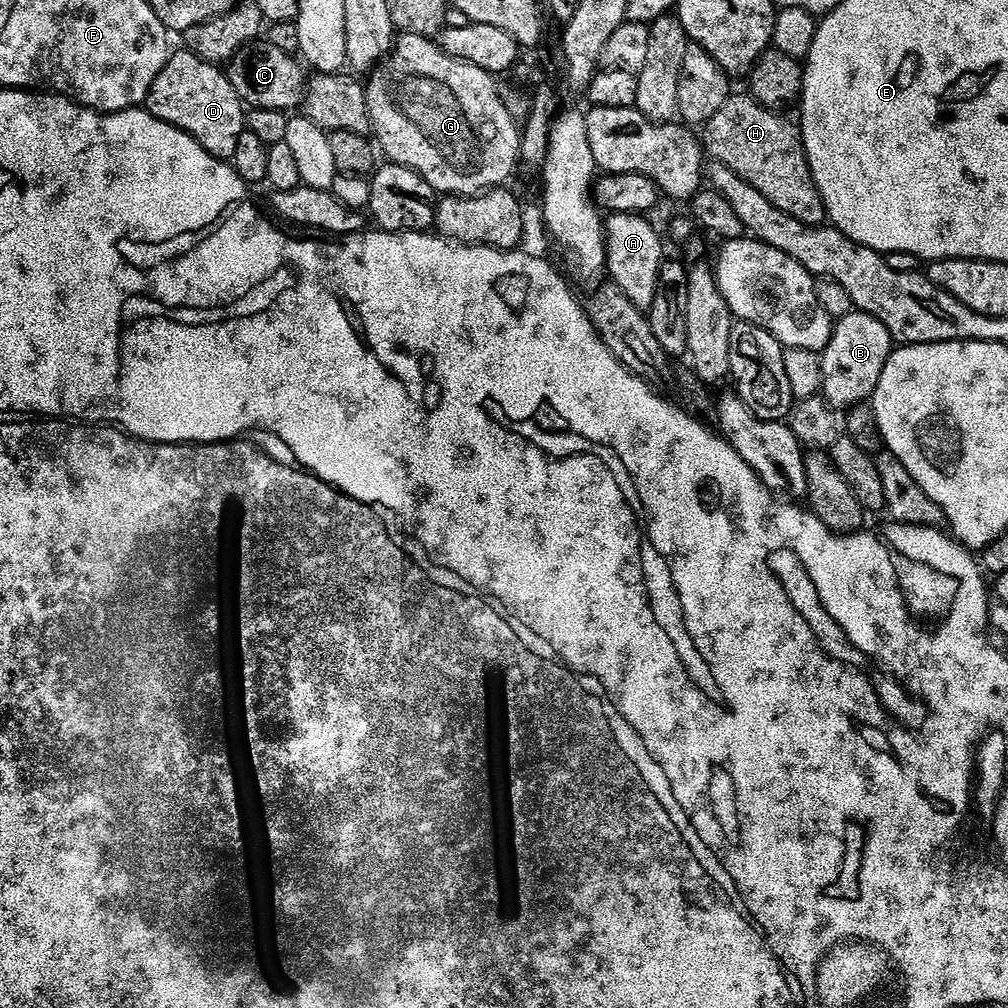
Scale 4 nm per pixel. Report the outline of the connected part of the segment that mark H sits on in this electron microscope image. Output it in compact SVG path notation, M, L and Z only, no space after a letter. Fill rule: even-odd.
M733 95L706 125L706 148L713 161L734 170L754 190L766 194L778 210L798 218L803 224L823 225L824 199L812 177L803 135L779 111L766 108L751 95ZM713 156L713 157L712 157Z

